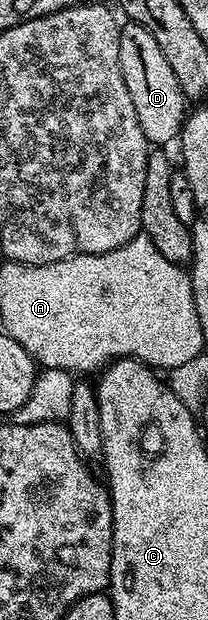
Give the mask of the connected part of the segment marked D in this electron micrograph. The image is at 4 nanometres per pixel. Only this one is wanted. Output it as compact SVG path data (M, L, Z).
M124 25L119 31L119 59L125 88L129 88L133 100L133 112L137 112L137 124L141 124L141 132L145 132L148 143L155 148L166 147L166 142L174 143L183 132L189 102L184 98L181 84L177 84L177 76L173 76L173 68L169 68L169 60L165 60L157 40L153 40L145 28Z

